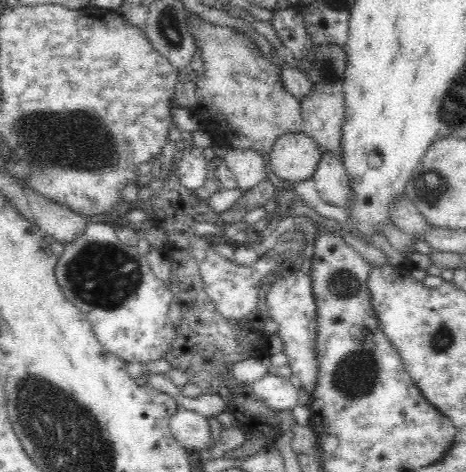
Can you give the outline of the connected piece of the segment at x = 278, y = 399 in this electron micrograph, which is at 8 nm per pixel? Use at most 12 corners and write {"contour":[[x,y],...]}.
{"contour":[[271,370],[252,384],[267,408],[297,406],[298,388]]}

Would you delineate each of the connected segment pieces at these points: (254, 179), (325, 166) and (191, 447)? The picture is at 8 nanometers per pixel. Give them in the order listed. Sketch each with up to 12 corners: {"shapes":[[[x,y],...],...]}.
{"shapes":[[[229,148],[220,159],[246,192],[267,178],[268,164],[255,150]],[[322,149],[311,178],[324,202],[348,209],[352,187],[337,154]],[[179,408],[169,421],[189,453],[214,444],[209,418]]]}

